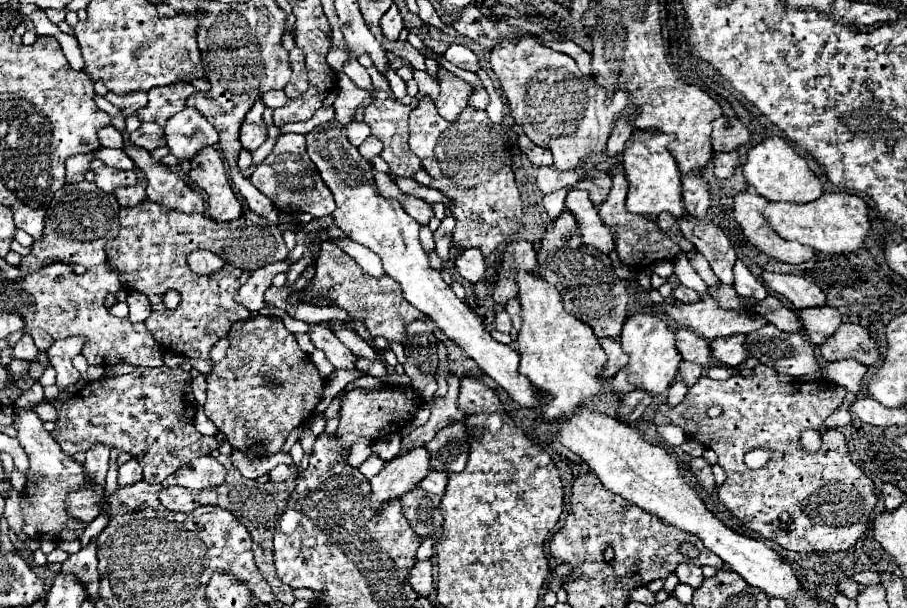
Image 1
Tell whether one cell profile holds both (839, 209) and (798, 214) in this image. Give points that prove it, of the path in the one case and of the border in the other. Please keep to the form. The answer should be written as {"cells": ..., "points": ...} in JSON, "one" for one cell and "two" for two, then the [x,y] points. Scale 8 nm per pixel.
{"cells":"one","points":[[818,222]]}

